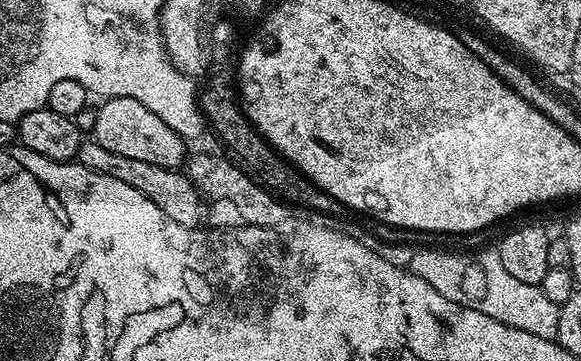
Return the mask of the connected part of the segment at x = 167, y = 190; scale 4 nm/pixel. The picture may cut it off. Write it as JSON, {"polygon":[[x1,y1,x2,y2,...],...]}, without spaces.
{"polygon":[[84,139,80,142,80,152,78,154,79,164,90,167,90,171,98,171,98,175,110,175,110,179,119,179,121,183,126,183,134,187,134,191,142,191,154,207,166,211,174,223,182,223,189,227,196,227,201,224,200,216,204,213,205,202,202,194,192,182,187,172,180,169,167,169,158,167,154,163,146,163,142,159,129,159,126,155,118,155,114,151,106,151,102,143,95,139]]}

